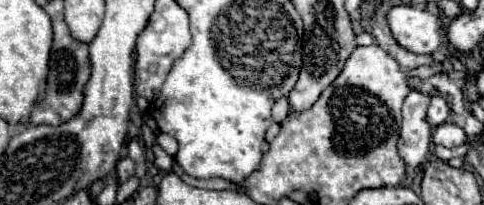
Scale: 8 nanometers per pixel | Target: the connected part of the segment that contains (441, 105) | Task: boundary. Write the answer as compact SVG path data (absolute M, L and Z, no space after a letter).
M435 95L435 97L431 97L431 105L429 105L429 109L427 109L425 119L427 119L427 123L429 123L431 127L437 127L437 125L441 125L441 123L447 121L449 113L451 113L449 101L447 101L443 95Z

